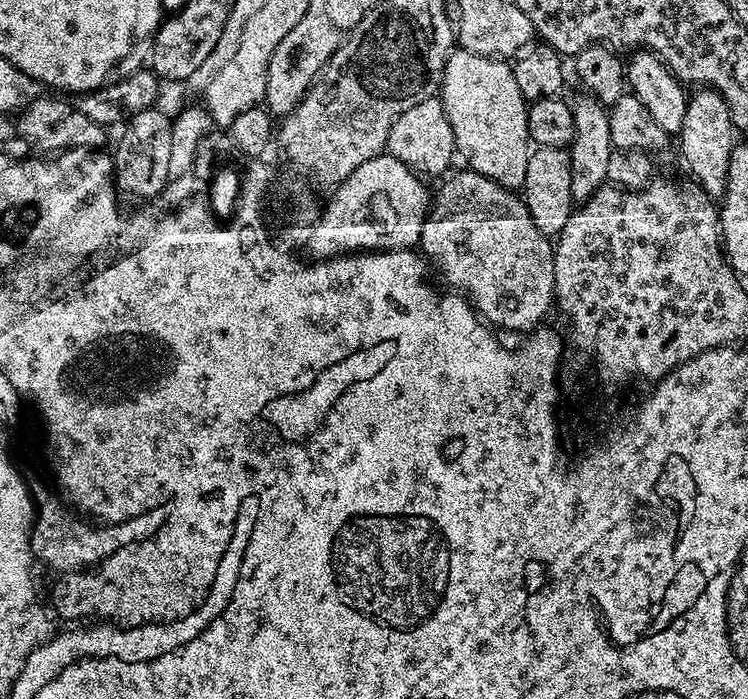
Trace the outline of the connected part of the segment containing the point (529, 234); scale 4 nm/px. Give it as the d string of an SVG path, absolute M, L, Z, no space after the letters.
M453 171L437 192L435 189L428 217L422 226L419 251L433 265L436 263L440 267L440 276L448 283L447 287L463 293L489 325L527 334L543 321L540 319L547 314L548 307L554 304L556 283L553 241L544 236L538 226L534 226L530 210L515 191L503 188L498 182L477 172L463 171Z

